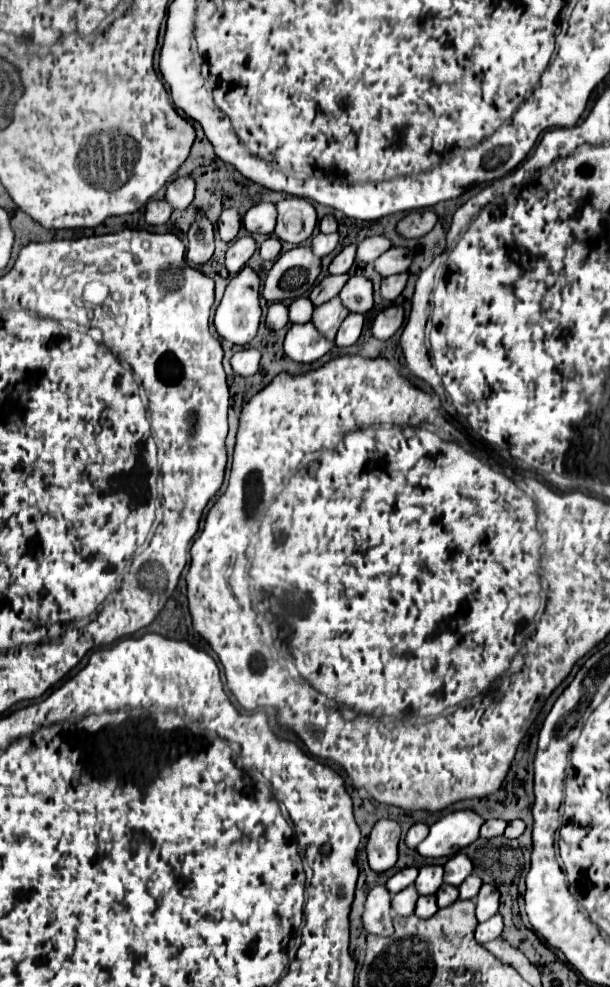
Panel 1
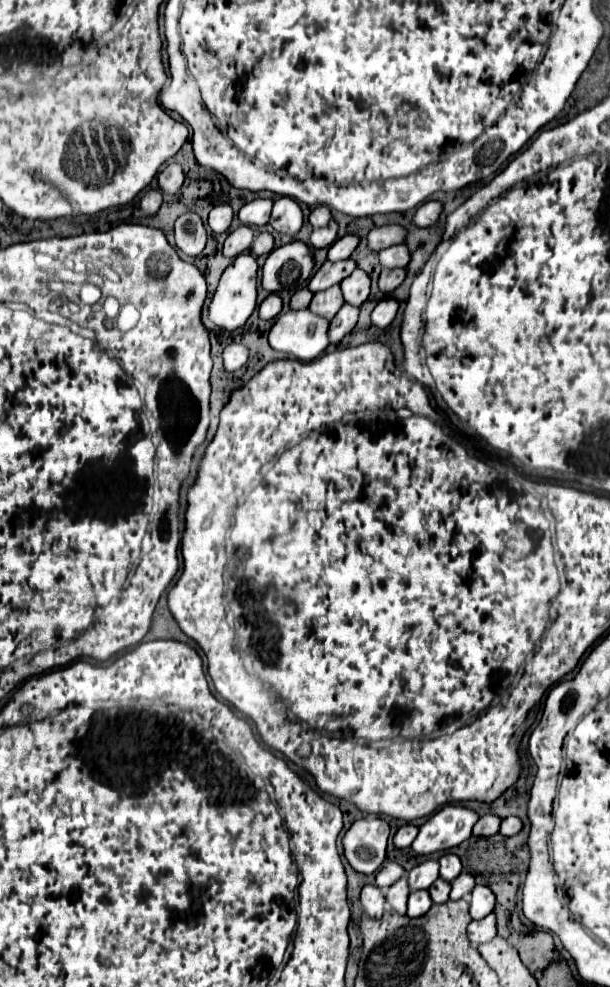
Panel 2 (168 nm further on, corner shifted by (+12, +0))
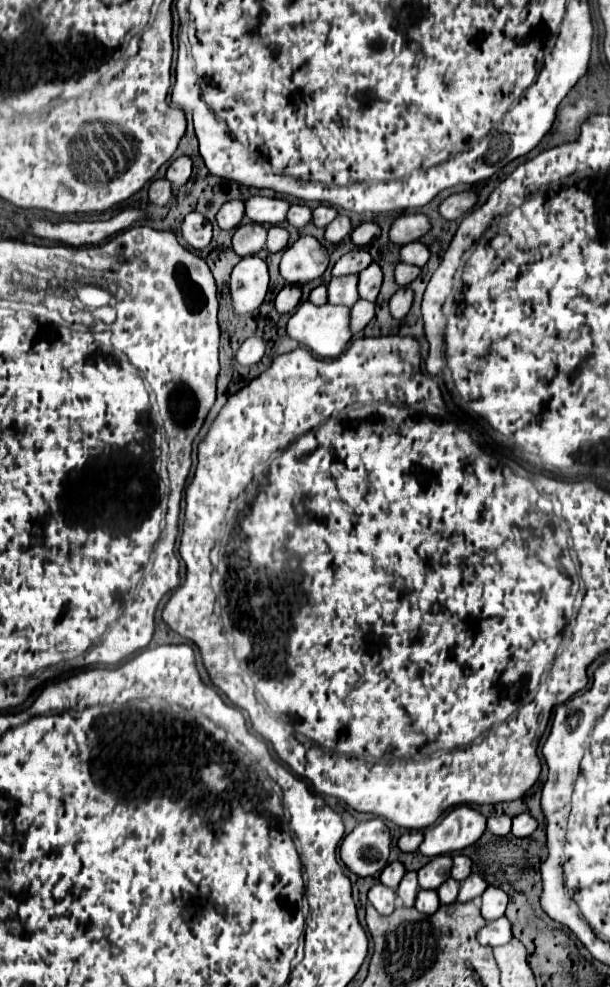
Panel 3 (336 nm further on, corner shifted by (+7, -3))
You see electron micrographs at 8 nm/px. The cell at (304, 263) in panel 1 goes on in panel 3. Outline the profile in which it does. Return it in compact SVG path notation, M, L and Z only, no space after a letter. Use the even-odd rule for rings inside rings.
M299 237L281 257L279 273L287 285L307 283L321 277L327 269L327 249L315 237Z

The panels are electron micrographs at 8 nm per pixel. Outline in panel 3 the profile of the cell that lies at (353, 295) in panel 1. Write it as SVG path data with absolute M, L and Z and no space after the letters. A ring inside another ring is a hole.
M371 263L359 275L359 297L367 299L367 301L375 301L375 297L379 293L379 287L381 287L381 281L383 281L381 267L377 263Z

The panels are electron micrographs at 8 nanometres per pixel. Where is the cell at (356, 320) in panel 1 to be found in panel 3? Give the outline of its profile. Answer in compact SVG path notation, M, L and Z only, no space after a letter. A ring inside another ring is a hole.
M359 299L353 307L351 307L351 331L359 333L375 315L375 305L369 301Z

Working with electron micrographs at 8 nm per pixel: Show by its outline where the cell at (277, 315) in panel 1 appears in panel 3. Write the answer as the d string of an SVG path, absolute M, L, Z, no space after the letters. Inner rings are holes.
M285 285L279 295L275 297L275 309L279 313L291 313L295 309L295 305L299 303L299 297L301 297L301 289L299 287L289 287Z

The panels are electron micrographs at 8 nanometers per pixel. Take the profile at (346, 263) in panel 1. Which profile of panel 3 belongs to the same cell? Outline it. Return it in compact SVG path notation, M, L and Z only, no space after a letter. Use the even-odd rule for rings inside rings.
M361 223L357 229L353 229L351 233L351 241L357 245L357 247L365 247L369 245L371 241L375 241L379 237L381 229L377 223Z

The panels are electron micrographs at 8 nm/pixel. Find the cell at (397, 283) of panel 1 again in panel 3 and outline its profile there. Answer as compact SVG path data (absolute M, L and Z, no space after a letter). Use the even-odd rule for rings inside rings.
M399 263L395 267L395 283L399 287L407 287L417 275L419 275L419 267L413 267L413 265L407 265L407 263Z

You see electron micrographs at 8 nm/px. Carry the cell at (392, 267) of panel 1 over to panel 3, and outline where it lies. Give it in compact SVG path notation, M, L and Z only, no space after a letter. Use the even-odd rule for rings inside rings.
M413 241L405 247L401 247L401 251L399 251L401 263L411 263L411 265L423 267L427 263L427 259L429 259L429 249L421 241Z

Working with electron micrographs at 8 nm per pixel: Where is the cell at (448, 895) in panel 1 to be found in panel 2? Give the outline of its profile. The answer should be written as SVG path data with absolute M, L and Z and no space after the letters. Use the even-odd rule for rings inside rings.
M436 880L436 884L432 884L432 888L428 890L430 892L430 898L436 902L436 904L442 904L448 900L448 894L450 894L450 882L446 880Z

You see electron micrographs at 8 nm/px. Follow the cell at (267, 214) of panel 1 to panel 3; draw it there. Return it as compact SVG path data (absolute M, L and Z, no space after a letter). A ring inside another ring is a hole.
M255 195L249 201L245 201L245 215L253 223L259 223L265 227L283 223L287 209L289 209L289 203L283 199L271 199L271 197Z

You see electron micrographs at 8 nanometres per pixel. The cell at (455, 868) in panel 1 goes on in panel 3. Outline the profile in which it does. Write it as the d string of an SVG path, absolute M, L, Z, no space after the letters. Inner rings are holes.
M457 855L453 857L453 867L451 867L451 877L457 881L467 879L467 875L471 873L471 859L465 855Z

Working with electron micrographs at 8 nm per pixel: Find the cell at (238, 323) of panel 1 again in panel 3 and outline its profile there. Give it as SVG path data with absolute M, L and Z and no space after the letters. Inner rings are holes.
M243 257L235 265L229 281L235 315L243 317L257 311L265 299L267 287L269 287L269 273L265 261L259 257Z

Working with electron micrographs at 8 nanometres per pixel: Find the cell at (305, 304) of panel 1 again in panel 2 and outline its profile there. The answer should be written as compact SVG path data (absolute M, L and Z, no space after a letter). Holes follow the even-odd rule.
M300 288L300 290L292 296L292 300L290 300L290 308L292 308L292 310L308 308L308 304L310 304L312 296L314 296L314 294L312 294L308 288Z

